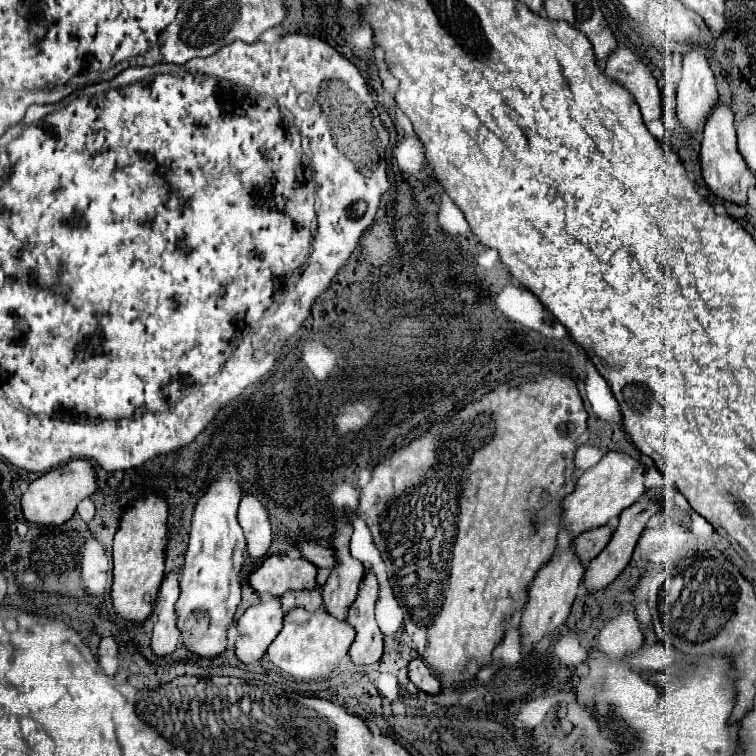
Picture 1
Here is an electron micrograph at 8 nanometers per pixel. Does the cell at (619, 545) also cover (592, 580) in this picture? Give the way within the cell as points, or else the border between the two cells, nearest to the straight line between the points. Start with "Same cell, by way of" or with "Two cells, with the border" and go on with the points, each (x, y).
Same cell, by way of (615, 566)

